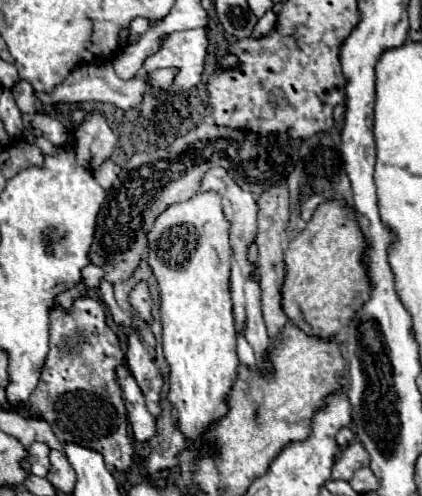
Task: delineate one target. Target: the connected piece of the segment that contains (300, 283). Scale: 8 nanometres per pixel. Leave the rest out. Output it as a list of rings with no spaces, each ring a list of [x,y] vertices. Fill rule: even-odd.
[[[326,200],[324,204],[320,204],[320,206],[316,208],[312,220],[310,220],[308,226],[304,228],[304,232],[302,232],[300,236],[296,236],[296,238],[290,242],[288,250],[286,250],[288,276],[286,276],[286,280],[284,280],[284,312],[288,312],[288,320],[292,320],[292,322],[294,322],[296,326],[300,326],[304,332],[316,334],[316,336],[324,336],[324,338],[334,336],[334,334],[338,334],[344,326],[348,326],[350,320],[352,320],[352,316],[366,304],[366,300],[368,300],[368,296],[370,296],[370,290],[372,290],[372,284],[370,284],[370,278],[368,278],[368,266],[366,266],[366,262],[364,262],[366,250],[368,250],[368,244],[366,244],[366,238],[364,238],[360,226],[358,226],[358,222],[356,222],[356,210],[350,208],[344,200]]]

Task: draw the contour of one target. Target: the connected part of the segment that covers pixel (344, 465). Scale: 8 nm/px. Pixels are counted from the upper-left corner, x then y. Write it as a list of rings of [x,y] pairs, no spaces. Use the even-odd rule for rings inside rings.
[[[352,442],[342,452],[342,456],[336,460],[336,464],[332,468],[332,480],[350,480],[352,474],[358,468],[368,466],[368,462],[370,462],[370,456],[368,456],[368,452],[364,452],[364,446],[360,442]]]

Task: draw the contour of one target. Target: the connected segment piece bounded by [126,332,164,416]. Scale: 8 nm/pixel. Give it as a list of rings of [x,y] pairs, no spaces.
[[[128,332],[128,350],[126,350],[126,362],[128,368],[144,392],[146,406],[152,412],[152,416],[160,414],[160,390],[162,390],[162,374],[156,368],[152,356],[146,352],[142,338],[136,332]]]

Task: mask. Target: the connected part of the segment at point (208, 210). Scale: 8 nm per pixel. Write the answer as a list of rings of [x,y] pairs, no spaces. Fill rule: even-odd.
[[[216,192],[196,194],[186,202],[168,206],[148,232],[148,264],[158,280],[160,290],[160,320],[162,320],[162,348],[170,366],[170,392],[168,402],[176,408],[178,428],[182,436],[194,444],[204,456],[216,456],[216,446],[202,436],[220,418],[228,414],[228,396],[236,380],[238,356],[236,356],[236,328],[230,300],[230,240],[228,220],[224,218],[220,196]]]

